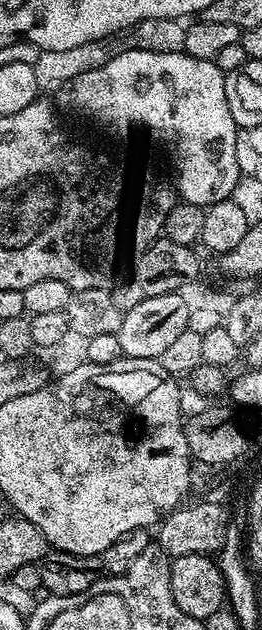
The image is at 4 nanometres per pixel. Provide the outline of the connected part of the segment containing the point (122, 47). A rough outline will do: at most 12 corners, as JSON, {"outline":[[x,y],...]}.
{"outline":[[141,19],[71,50],[41,51],[40,89],[105,66],[131,50],[180,52],[181,20]]}

